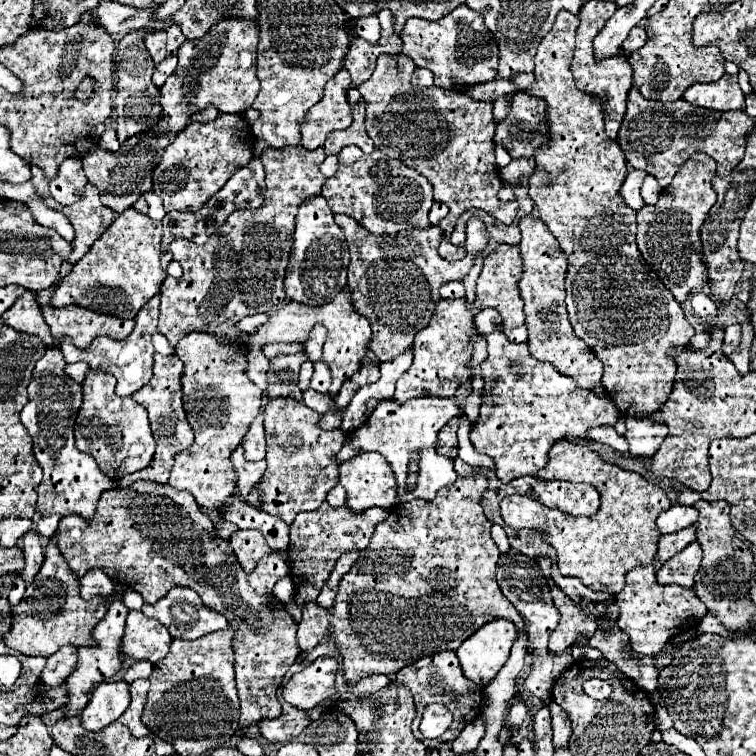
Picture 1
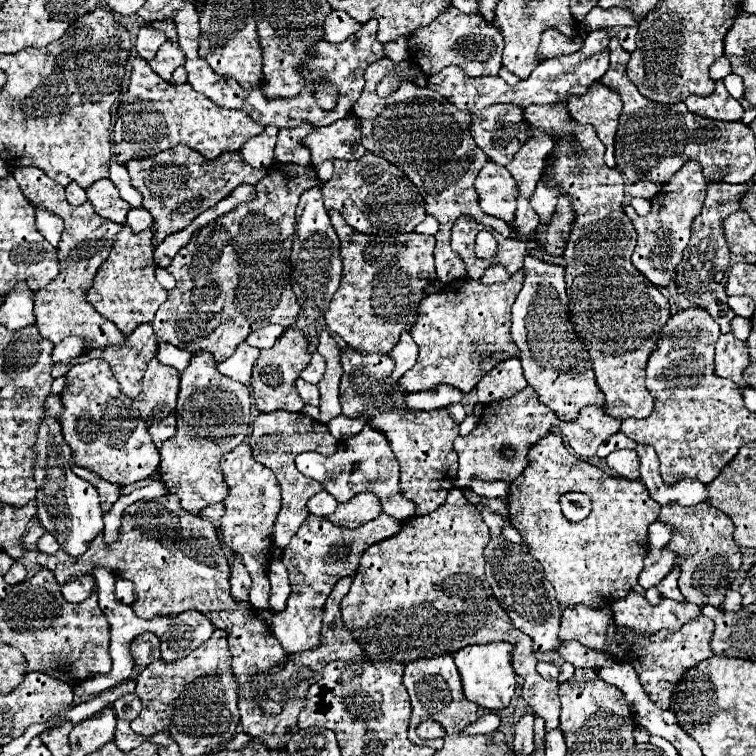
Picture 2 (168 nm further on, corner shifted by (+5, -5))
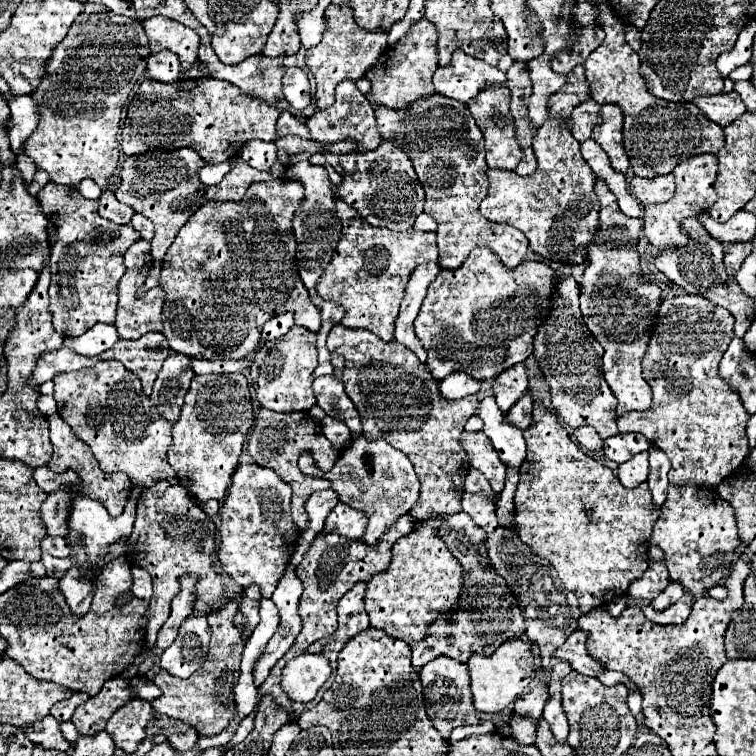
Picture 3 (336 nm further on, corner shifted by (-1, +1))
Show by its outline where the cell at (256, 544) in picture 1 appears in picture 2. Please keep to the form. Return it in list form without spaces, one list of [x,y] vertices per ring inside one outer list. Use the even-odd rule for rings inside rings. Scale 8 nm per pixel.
[[[238,554],[232,556],[232,574],[230,574],[230,582],[232,582],[232,596],[236,600],[248,600],[248,592],[252,586],[250,576],[246,574],[246,568],[242,564],[242,558]]]

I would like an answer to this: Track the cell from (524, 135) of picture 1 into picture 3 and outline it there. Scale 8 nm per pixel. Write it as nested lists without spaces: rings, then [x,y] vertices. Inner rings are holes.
[[[490,84],[488,88],[480,90],[476,94],[476,98],[468,100],[466,106],[472,114],[472,118],[476,120],[476,126],[482,130],[484,134],[484,142],[486,142],[486,164],[488,168],[498,168],[498,170],[516,170],[522,150],[514,138],[514,126],[512,126],[512,116],[508,112],[508,102],[510,102],[510,94],[506,86],[500,84]]]

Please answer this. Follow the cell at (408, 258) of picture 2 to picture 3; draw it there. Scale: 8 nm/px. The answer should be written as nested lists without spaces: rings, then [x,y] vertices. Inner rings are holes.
[[[340,198],[336,200],[336,216],[342,222],[342,234],[330,264],[316,282],[316,292],[324,300],[334,300],[346,308],[342,320],[346,328],[364,328],[380,336],[384,342],[390,342],[394,338],[394,320],[400,308],[400,298],[404,296],[404,286],[408,284],[410,274],[422,262],[438,260],[436,234],[420,234],[414,228],[404,232],[374,228]]]

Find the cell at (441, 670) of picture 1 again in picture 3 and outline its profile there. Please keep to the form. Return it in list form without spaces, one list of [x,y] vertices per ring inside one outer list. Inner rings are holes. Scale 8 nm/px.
[[[436,658],[432,662],[428,662],[428,666],[424,666],[420,670],[420,680],[424,686],[424,698],[426,698],[426,712],[434,724],[434,728],[448,738],[450,732],[458,726],[466,726],[466,724],[478,724],[478,712],[474,710],[472,704],[472,694],[470,694],[470,676],[468,676],[468,668],[462,662],[454,662],[452,658]]]

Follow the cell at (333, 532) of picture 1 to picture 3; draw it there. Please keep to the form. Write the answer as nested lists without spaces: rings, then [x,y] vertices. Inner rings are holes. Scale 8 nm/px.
[[[406,514],[404,518],[396,520],[396,526],[384,534],[384,542],[380,542],[380,550],[372,550],[370,546],[364,546],[360,540],[346,542],[346,538],[336,538],[336,534],[318,534],[316,542],[308,548],[304,560],[296,568],[298,578],[302,580],[304,592],[300,598],[300,618],[302,618],[302,634],[296,640],[296,646],[308,648],[312,642],[332,634],[336,630],[336,606],[338,600],[358,582],[368,582],[372,576],[384,572],[388,568],[388,562],[392,558],[390,548],[392,544],[408,536],[414,530],[414,518]],[[306,640],[306,642],[302,642]]]

